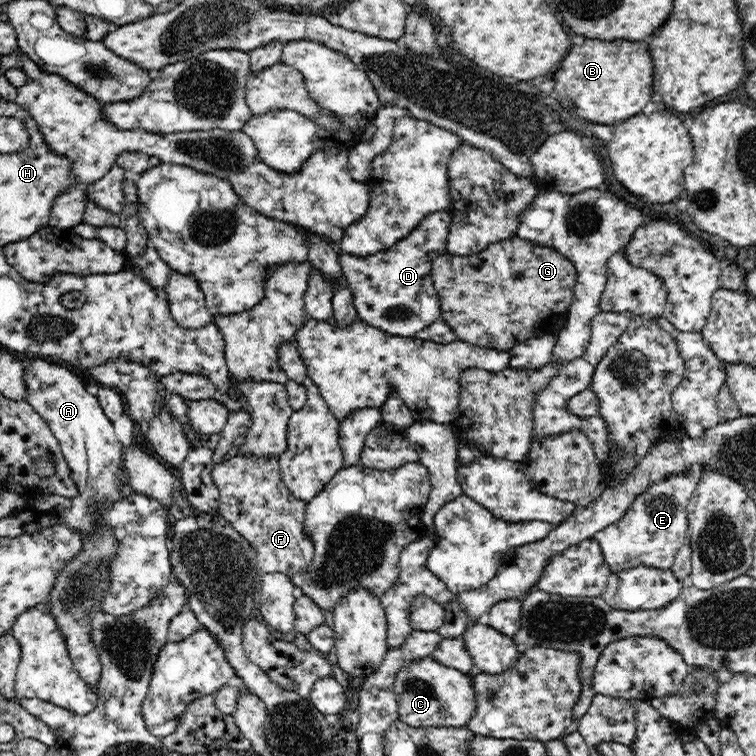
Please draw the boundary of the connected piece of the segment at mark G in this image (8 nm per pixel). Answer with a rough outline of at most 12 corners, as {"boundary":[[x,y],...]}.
{"boundary":[[512,237],[433,260],[457,339],[509,351],[555,333],[576,269]]}

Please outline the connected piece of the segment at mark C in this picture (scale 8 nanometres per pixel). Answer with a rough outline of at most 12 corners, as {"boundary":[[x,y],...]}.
{"boundary":[[430,656],[393,684],[399,719],[466,727],[477,706],[468,674]]}

